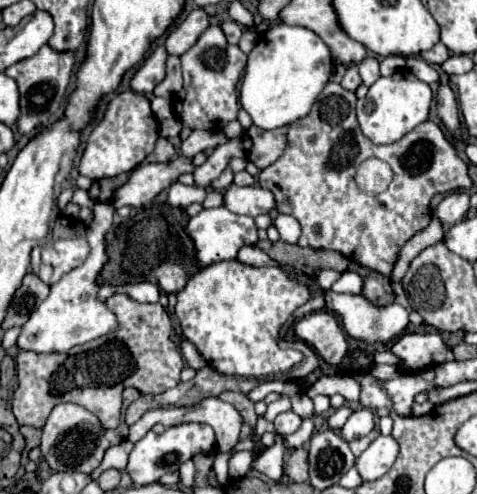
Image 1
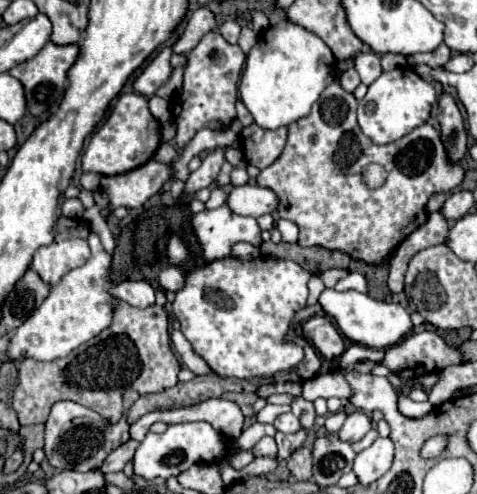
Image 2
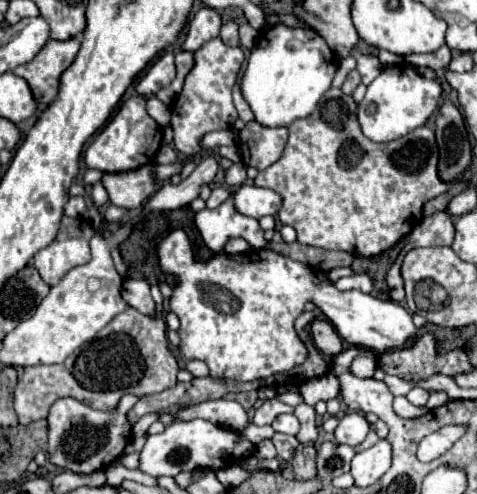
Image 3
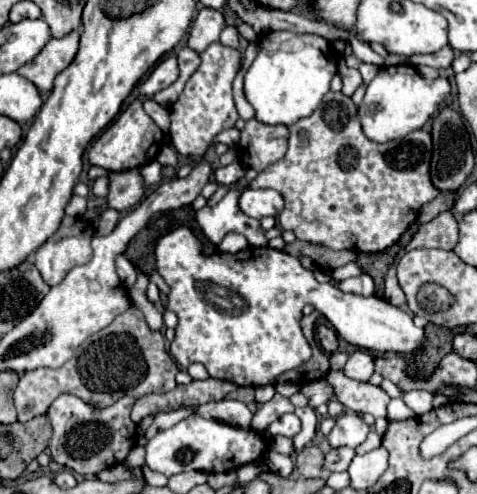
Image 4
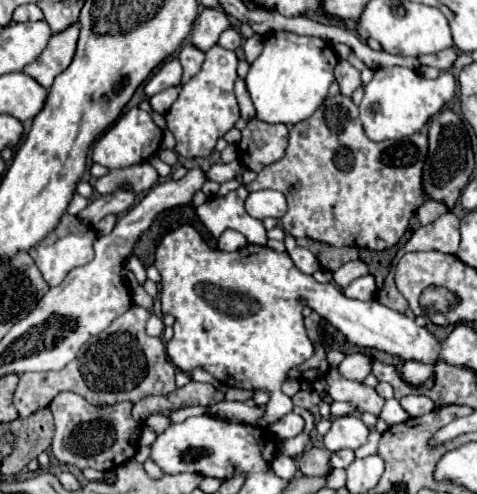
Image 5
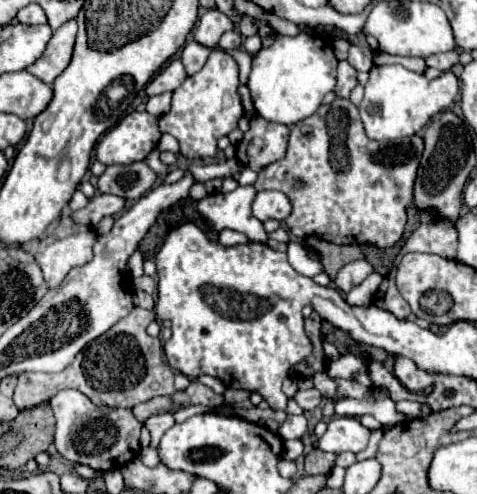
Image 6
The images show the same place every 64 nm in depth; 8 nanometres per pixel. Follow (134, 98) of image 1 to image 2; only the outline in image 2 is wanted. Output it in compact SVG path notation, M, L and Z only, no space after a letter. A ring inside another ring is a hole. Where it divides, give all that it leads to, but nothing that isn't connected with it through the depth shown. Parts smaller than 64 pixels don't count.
M120 94L106 122L92 134L82 156L82 172L116 176L148 162L160 144L160 122L148 110L148 98L142 94Z

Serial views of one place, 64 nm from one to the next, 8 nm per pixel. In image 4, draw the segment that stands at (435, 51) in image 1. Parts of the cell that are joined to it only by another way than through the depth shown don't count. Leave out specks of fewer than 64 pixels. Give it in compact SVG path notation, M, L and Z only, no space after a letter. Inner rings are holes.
M444 46L442 50L434 52L434 54L416 54L416 56L410 56L410 62L412 62L414 66L426 64L426 66L432 66L432 68L436 68L436 70L448 68L448 66L452 64L452 60L454 60L454 52L452 52L450 46Z

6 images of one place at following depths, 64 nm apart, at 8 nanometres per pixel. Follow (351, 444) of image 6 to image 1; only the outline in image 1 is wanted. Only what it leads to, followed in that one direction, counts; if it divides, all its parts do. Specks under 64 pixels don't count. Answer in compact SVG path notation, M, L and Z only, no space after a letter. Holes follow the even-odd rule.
M360 408L356 412L352 412L352 416L348 418L348 422L342 426L342 436L346 442L352 442L360 436L366 436L376 424L376 416L370 408Z

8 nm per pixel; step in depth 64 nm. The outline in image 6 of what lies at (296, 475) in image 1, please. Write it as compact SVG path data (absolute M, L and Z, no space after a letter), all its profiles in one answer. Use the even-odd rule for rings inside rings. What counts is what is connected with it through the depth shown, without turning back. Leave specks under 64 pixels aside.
M316 448L310 454L306 454L304 472L306 474L328 474L334 466L334 458L336 458L336 454L330 454L330 452Z

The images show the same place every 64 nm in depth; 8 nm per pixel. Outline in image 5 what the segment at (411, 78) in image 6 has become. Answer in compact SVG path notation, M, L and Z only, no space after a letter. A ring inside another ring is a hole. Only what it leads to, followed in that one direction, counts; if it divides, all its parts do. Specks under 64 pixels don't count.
M402 66L378 68L368 86L364 86L364 98L360 104L360 120L370 140L396 140L418 132L432 114L436 114L446 102L452 100L456 80L452 74L442 72L436 80L428 80L418 72Z

